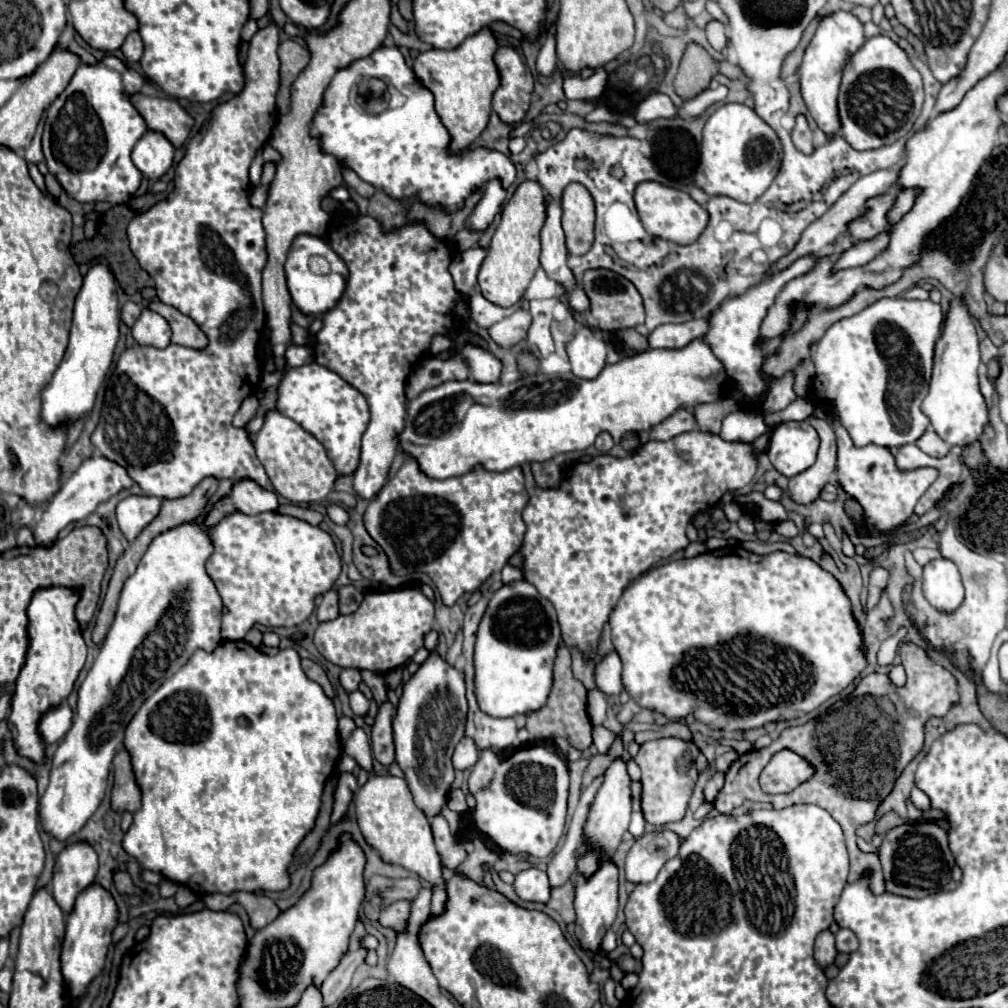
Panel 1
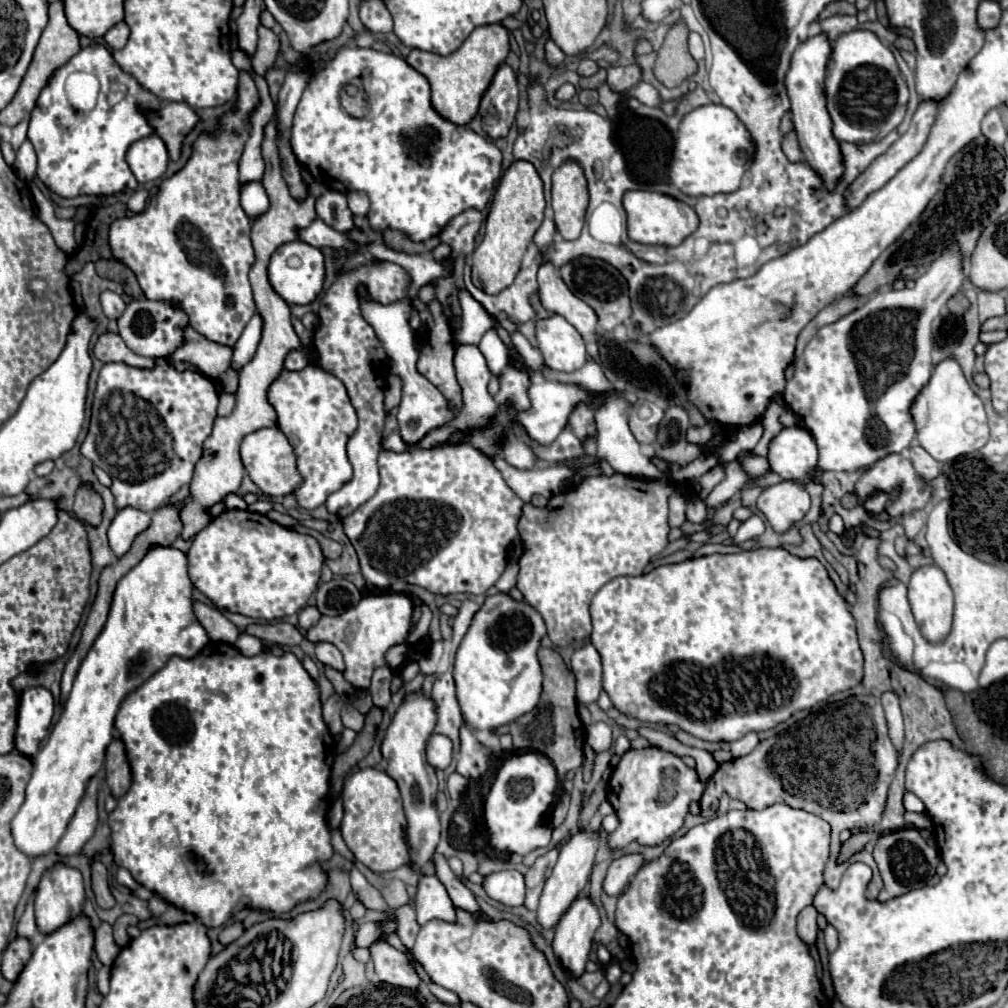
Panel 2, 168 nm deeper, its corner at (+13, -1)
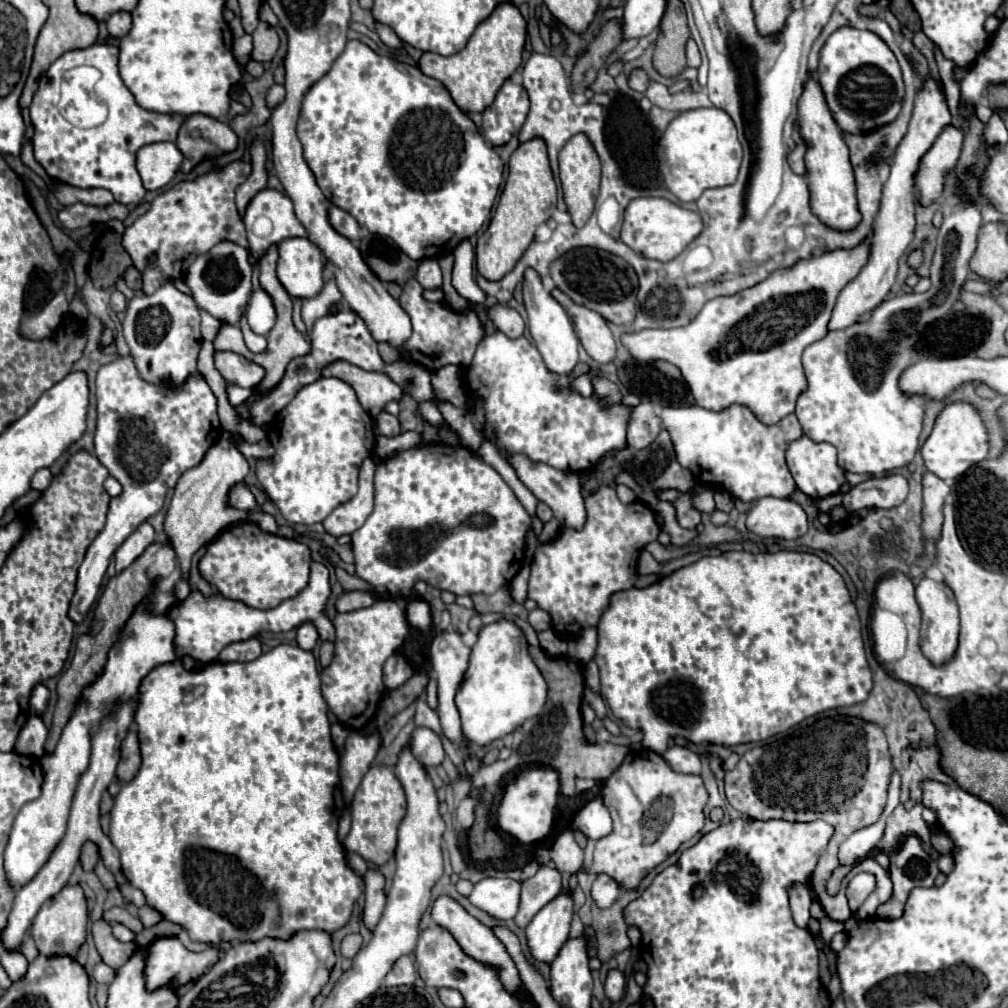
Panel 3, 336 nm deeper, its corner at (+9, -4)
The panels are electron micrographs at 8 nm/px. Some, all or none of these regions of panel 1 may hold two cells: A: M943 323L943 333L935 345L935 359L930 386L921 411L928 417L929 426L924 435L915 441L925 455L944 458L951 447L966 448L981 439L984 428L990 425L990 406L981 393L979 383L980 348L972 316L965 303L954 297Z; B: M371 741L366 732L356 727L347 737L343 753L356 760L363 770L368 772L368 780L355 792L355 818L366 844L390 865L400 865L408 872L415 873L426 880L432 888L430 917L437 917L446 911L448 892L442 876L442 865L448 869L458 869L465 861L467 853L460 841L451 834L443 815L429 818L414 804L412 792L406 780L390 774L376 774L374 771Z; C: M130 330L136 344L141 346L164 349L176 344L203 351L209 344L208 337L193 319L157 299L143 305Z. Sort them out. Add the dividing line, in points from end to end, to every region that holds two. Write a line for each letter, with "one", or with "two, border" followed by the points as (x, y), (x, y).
A: two, border (930, 426), (940, 437), (950, 447)
B: two, border (429, 820), (434, 846), (441, 860)
C: two, border (145, 304), (166, 319), (171, 329), (171, 343)

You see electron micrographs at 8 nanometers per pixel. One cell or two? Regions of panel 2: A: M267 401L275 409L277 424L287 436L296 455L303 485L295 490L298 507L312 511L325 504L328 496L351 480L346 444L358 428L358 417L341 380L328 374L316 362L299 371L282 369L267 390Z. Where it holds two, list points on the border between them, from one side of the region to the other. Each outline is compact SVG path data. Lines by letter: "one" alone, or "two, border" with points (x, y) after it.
A: one

